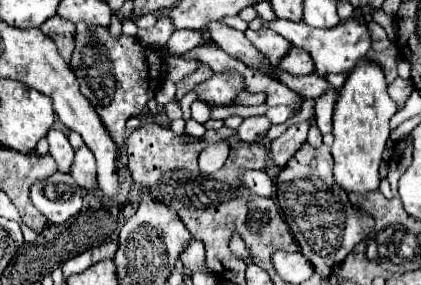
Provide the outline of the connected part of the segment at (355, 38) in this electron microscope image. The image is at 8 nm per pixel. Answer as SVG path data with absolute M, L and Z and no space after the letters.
M258 16L258 18L264 28L280 32L288 42L292 42L298 48L306 48L312 54L318 76L324 76L326 72L336 72L336 74L344 72L344 70L350 72L354 68L356 60L364 58L372 46L372 36L370 36L366 22L360 22L356 18L342 20L340 24L336 24L332 28L312 28L306 22L292 22L292 20L282 20L282 18L274 18L274 20L264 20L262 16Z

